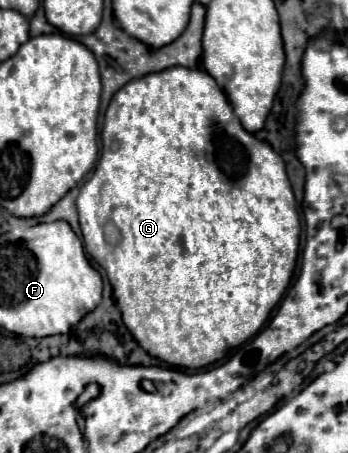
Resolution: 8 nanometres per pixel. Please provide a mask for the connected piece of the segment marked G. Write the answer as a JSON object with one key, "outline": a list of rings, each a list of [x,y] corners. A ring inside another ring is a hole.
{"outline":[[[169,67],[167,71],[149,73],[145,77],[131,79],[125,87],[121,87],[105,111],[101,143],[103,143],[101,159],[89,181],[85,181],[83,187],[80,187],[77,197],[77,212],[80,228],[83,231],[85,251],[94,262],[99,263],[107,271],[109,283],[113,285],[117,307],[123,313],[123,323],[127,325],[127,329],[133,333],[137,343],[149,355],[175,367],[187,367],[187,369],[207,367],[215,363],[217,359],[221,359],[229,349],[235,349],[243,345],[247,339],[255,337],[267,324],[271,311],[279,305],[289,287],[295,261],[297,261],[297,251],[299,251],[301,223],[299,223],[299,215],[295,209],[295,197],[293,197],[293,189],[285,173],[283,159],[273,151],[269,143],[251,139],[251,133],[241,127],[239,119],[233,115],[233,109],[227,97],[217,87],[215,79],[207,75],[205,69],[187,69],[187,67]],[[219,133],[227,133],[235,139],[243,139],[243,147],[251,151],[247,171],[237,179],[231,179],[223,171],[219,171],[219,165],[215,163],[215,137]],[[263,191],[269,191],[271,195],[267,197]],[[255,255],[257,259],[261,259],[261,265],[257,267],[251,265],[251,259],[255,259]]]}

